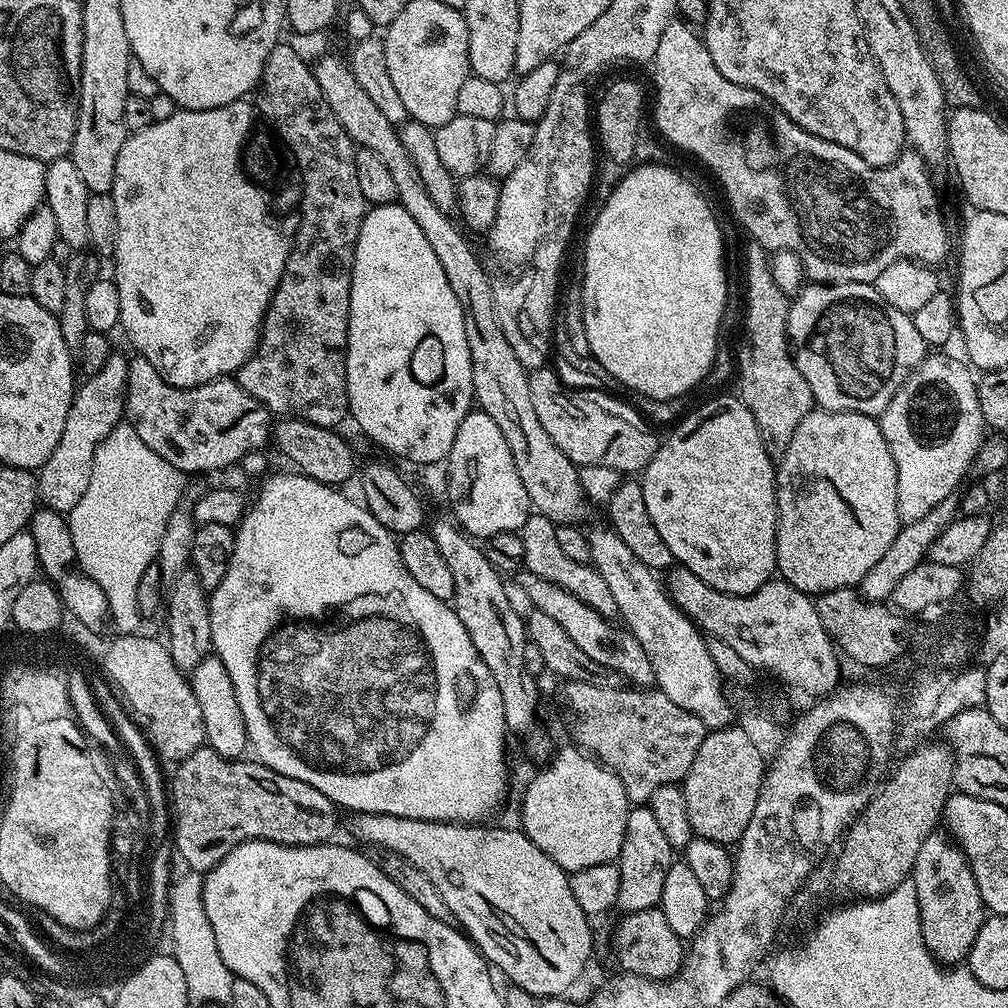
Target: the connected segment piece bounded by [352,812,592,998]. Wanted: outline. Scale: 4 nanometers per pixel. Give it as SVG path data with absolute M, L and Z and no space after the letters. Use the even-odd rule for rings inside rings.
M361 812L355 817L352 832L364 846L394 850L402 858L410 858L422 874L430 877L438 894L450 906L456 924L480 949L481 956L497 973L505 972L511 983L531 996L547 998L564 996L567 988L579 978L592 956L590 918L578 906L574 890L570 890L569 873L554 862L523 830L512 828L480 828L475 824L450 824L443 820L411 820L390 814Z

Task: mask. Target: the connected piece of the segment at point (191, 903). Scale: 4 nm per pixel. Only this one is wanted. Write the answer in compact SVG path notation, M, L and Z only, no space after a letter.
M185 871L185 876L178 875L171 885L168 898L168 917L170 932L172 928L172 948L170 954L182 966L182 975L186 978L186 990L189 1001L196 1004L224 1004L232 998L233 974L222 962L218 954L218 942L207 917L204 905L204 876L199 872Z

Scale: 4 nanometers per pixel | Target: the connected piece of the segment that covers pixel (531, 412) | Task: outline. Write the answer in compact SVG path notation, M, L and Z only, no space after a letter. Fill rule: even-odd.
M324 56L317 64L311 65L311 70L326 102L330 102L330 110L334 110L334 118L342 122L342 130L346 130L352 143L382 158L386 171L390 173L390 182L394 182L395 203L401 204L406 214L418 222L418 230L422 230L426 243L433 248L446 274L446 282L450 282L450 290L454 290L454 298L458 298L462 306L466 346L470 346L472 363L472 395L479 411L490 414L498 430L502 430L506 437L506 446L510 446L510 454L514 454L514 466L518 466L518 478L522 478L522 486L526 486L529 505L557 526L580 522L590 509L590 501L580 485L580 468L566 458L558 446L554 446L550 434L546 434L542 422L538 422L538 414L530 399L529 369L518 362L514 346L506 342L506 334L502 334L502 326L498 326L493 281L488 280L487 270L468 245L467 238L456 229L453 217L434 206L426 186L422 186L414 161L402 146L397 125L392 124L390 118L374 106L370 94L362 90L358 78L354 78L351 63L345 57L343 60L340 56Z

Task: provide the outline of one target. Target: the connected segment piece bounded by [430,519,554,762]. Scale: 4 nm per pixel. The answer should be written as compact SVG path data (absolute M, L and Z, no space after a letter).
M436 520L430 524L430 531L434 542L438 542L438 550L442 550L442 558L446 558L446 566L454 574L454 588L456 598L454 607L462 626L470 634L470 642L478 650L482 662L486 662L486 667L490 669L490 674L494 674L494 682L498 682L498 690L502 690L502 710L504 711L504 722L509 733L524 736L524 748L528 751L528 756L532 760L544 762L553 755L552 740L543 732L536 729L536 707L540 704L540 688L537 677L531 676L525 669L525 655L523 646L526 643L526 620L525 617L514 614L514 609L506 599L505 581L500 580L497 565L490 559L489 553L483 547L479 548L477 541L469 536L459 524L448 520Z

